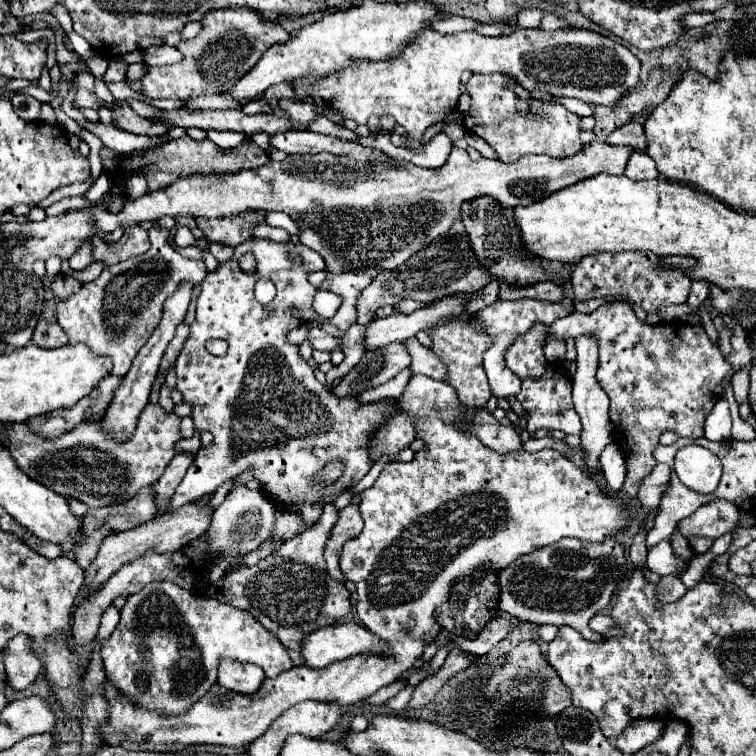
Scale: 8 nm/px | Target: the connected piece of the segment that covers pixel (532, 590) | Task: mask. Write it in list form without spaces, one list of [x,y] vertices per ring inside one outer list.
[[[563,538],[551,546],[519,556],[511,566],[499,572],[497,608],[535,624],[571,626],[579,630],[583,638],[597,640],[601,636],[595,634],[587,622],[609,604],[615,586],[625,578],[625,574],[621,574],[621,564],[625,562],[623,554],[623,546],[613,538],[595,544]]]

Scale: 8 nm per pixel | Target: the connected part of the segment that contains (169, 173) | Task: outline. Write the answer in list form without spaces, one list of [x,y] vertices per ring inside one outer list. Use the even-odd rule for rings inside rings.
[[[183,136],[171,142],[165,142],[163,146],[155,148],[155,150],[147,150],[145,154],[139,156],[119,156],[115,158],[115,170],[111,172],[113,178],[121,178],[127,180],[133,174],[139,174],[147,180],[147,192],[157,192],[163,190],[167,186],[171,186],[175,180],[179,178],[189,178],[193,174],[199,176],[227,176],[227,174],[237,174],[239,170],[251,170],[251,168],[259,168],[265,166],[271,158],[267,156],[265,150],[261,150],[251,138],[245,138],[237,148],[231,150],[223,150],[219,146],[215,146],[211,140],[203,140],[197,142],[191,136]]]

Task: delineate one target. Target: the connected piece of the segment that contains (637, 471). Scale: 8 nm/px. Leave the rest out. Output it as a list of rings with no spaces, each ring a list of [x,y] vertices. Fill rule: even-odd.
[[[613,302],[603,304],[591,314],[573,312],[549,326],[549,332],[559,338],[577,338],[579,334],[597,334],[599,357],[596,379],[607,392],[611,406],[609,418],[613,424],[615,444],[627,460],[627,478],[619,492],[621,502],[631,504],[637,498],[641,480],[655,468],[653,450],[659,444],[663,430],[673,430],[679,436],[701,438],[703,426],[717,398],[715,388],[731,372],[731,364],[715,348],[703,326],[677,324],[647,324],[637,318],[633,308]]]

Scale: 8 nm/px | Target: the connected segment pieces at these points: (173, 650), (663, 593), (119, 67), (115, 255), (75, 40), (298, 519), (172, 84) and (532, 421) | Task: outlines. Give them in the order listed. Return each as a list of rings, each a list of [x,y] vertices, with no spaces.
[[[153,582],[139,594],[127,598],[127,604],[121,608],[121,620],[111,638],[103,644],[101,656],[107,670],[107,680],[125,700],[139,708],[155,710],[163,716],[187,712],[213,684],[217,684],[217,668],[223,658],[259,664],[267,678],[275,678],[295,666],[283,644],[251,614],[247,614],[247,610],[239,610],[215,598],[201,598],[173,582]]]
[[[663,576],[657,584],[657,596],[661,602],[673,602],[679,600],[685,594],[685,586],[679,580],[679,576]]]
[[[115,58],[115,60],[109,62],[109,68],[107,68],[103,80],[105,80],[105,84],[123,82],[125,80],[125,72],[127,72],[127,64],[121,58]]]
[[[131,226],[125,230],[121,240],[113,244],[105,244],[103,240],[93,242],[93,256],[95,260],[101,260],[105,266],[129,260],[133,256],[139,256],[149,250],[149,234],[141,226]]]
[[[69,32],[67,36],[69,36],[69,42],[71,42],[73,50],[75,50],[79,56],[83,56],[83,58],[95,56],[95,50],[89,46],[89,42],[87,42],[85,38],[81,38],[77,32]]]
[[[275,510],[275,534],[271,534],[273,542],[285,542],[293,538],[295,534],[301,534],[303,530],[311,528],[305,524],[303,514],[287,514],[287,510]]]
[[[235,8],[235,10],[213,10],[207,12],[201,20],[201,32],[179,44],[183,60],[171,66],[149,66],[147,74],[141,78],[143,94],[149,98],[193,98],[193,96],[211,96],[227,92],[239,78],[249,72],[257,60],[273,44],[289,40],[289,32],[279,22],[261,22],[255,10]]]
[[[549,364],[547,372],[537,380],[525,378],[517,400],[529,412],[527,432],[531,436],[541,428],[545,428],[545,430],[561,430],[565,434],[581,434],[581,422],[579,422],[579,416],[575,414],[573,402],[571,402],[571,380],[565,378],[563,372],[555,364]]]

